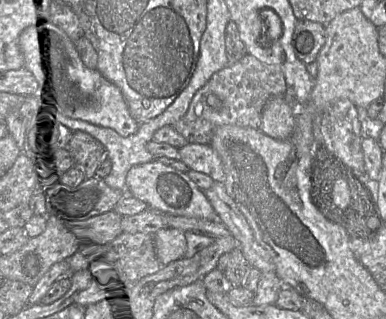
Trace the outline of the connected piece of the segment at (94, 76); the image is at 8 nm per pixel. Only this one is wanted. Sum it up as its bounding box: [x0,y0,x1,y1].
[19,19,139,137]

